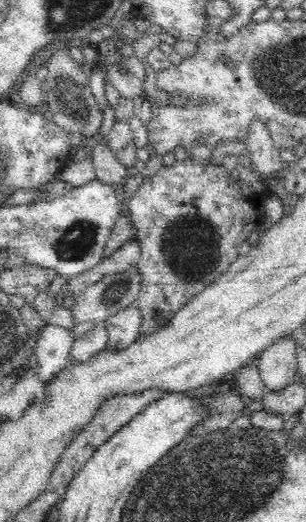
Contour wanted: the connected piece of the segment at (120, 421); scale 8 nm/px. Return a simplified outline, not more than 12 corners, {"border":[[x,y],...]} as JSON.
{"border":[[160,389],[108,398],[78,432],[51,474],[65,491],[84,463],[120,427],[156,399]]}

